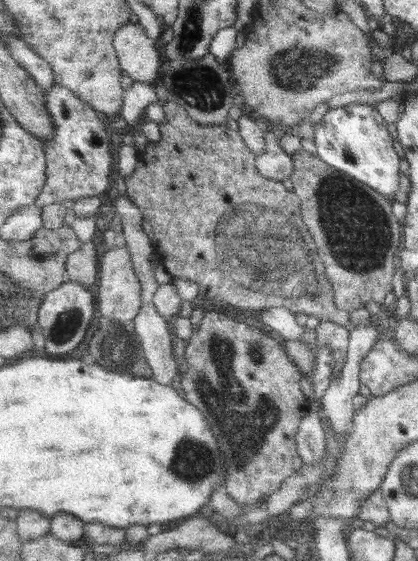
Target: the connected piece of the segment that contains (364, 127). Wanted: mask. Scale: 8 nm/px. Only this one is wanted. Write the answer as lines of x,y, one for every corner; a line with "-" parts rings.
351,104
328,109
323,119
314,126
316,155
327,165
355,177
375,189
383,197
394,201
395,190
402,177
399,155
393,149
393,140
387,130
388,122
381,118
374,107
367,104

